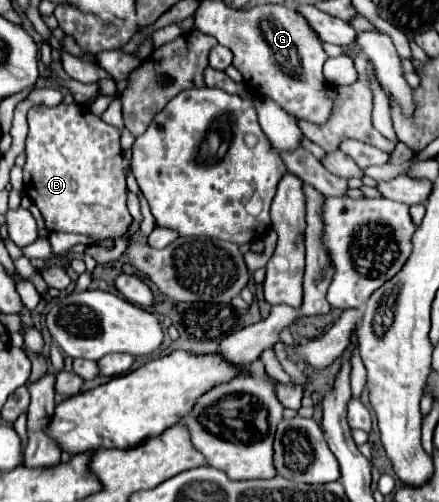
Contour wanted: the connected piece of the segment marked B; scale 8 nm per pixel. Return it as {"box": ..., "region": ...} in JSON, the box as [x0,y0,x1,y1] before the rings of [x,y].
{"box":[24,104,132,240],"region":[[[58,104],[58,106],[34,106],[28,112],[28,138],[26,138],[26,164],[24,164],[24,190],[38,206],[46,230],[50,232],[74,232],[92,236],[98,240],[120,238],[128,232],[132,216],[126,208],[126,170],[128,160],[122,156],[120,130],[94,116],[88,106]]]}

